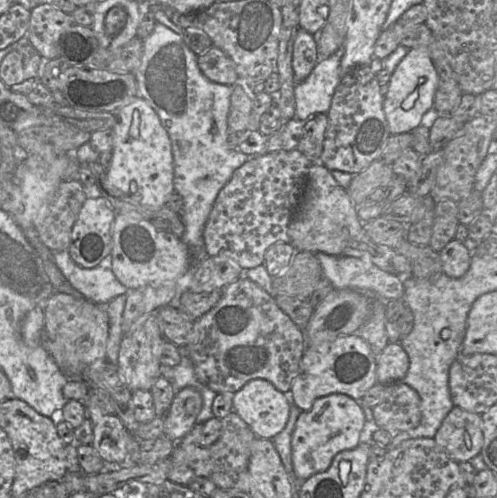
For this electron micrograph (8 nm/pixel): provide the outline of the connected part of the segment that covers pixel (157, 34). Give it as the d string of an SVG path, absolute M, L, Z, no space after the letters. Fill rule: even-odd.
M156 22L153 32L143 41L142 55L134 74L138 96L143 98L157 113L167 131L173 154L174 190L183 201L181 220L185 231L181 241L191 250L193 268L200 259L206 257L204 228L220 190L228 183L236 169L250 157L235 150L229 144L228 115L233 86L210 81L200 70L197 55L184 43L182 37Z

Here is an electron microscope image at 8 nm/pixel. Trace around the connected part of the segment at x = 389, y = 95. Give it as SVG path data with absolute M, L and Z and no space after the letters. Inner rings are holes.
M412 48L398 64L389 82L384 101L384 112L392 135L412 132L421 125L423 116L434 106L438 74L428 49Z

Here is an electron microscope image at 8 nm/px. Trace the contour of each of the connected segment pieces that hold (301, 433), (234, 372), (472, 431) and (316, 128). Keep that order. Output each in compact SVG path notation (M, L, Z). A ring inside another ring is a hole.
M330 394L316 399L311 410L301 412L292 435L292 463L296 476L305 481L326 471L339 452L358 446L365 423L361 403L345 394Z
M241 277L224 288L216 305L195 320L191 339L186 348L198 380L217 394L235 394L253 379L265 379L286 394L291 390L292 383L299 374L306 340L304 331L278 307L274 296L253 281Z
M454 406L435 435L436 443L457 463L470 462L481 453L481 415Z
M326 113L315 114L305 122L304 133L297 149L313 163L321 161L327 125Z

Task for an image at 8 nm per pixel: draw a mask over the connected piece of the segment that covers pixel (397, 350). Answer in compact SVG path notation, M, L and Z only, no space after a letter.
M389 342L377 357L377 382L388 385L404 381L409 361L400 342Z

